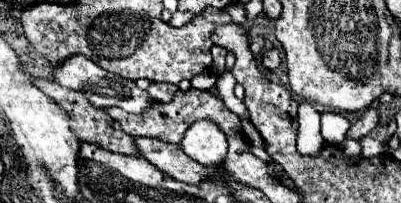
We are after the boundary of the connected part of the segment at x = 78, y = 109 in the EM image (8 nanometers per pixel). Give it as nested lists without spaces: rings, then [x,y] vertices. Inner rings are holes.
[[[37,80],[35,84],[37,84],[47,96],[51,96],[57,104],[61,104],[61,106],[69,112],[71,130],[77,134],[77,138],[79,138],[81,142],[89,142],[89,144],[101,146],[101,148],[105,148],[105,150],[109,150],[109,152],[117,152],[117,154],[123,154],[123,156],[139,156],[133,136],[125,134],[125,132],[119,128],[119,122],[115,122],[105,110],[99,110],[99,108],[91,106],[91,102],[85,98],[83,92],[63,88],[63,86],[59,86],[57,82],[49,82],[49,80]]]

